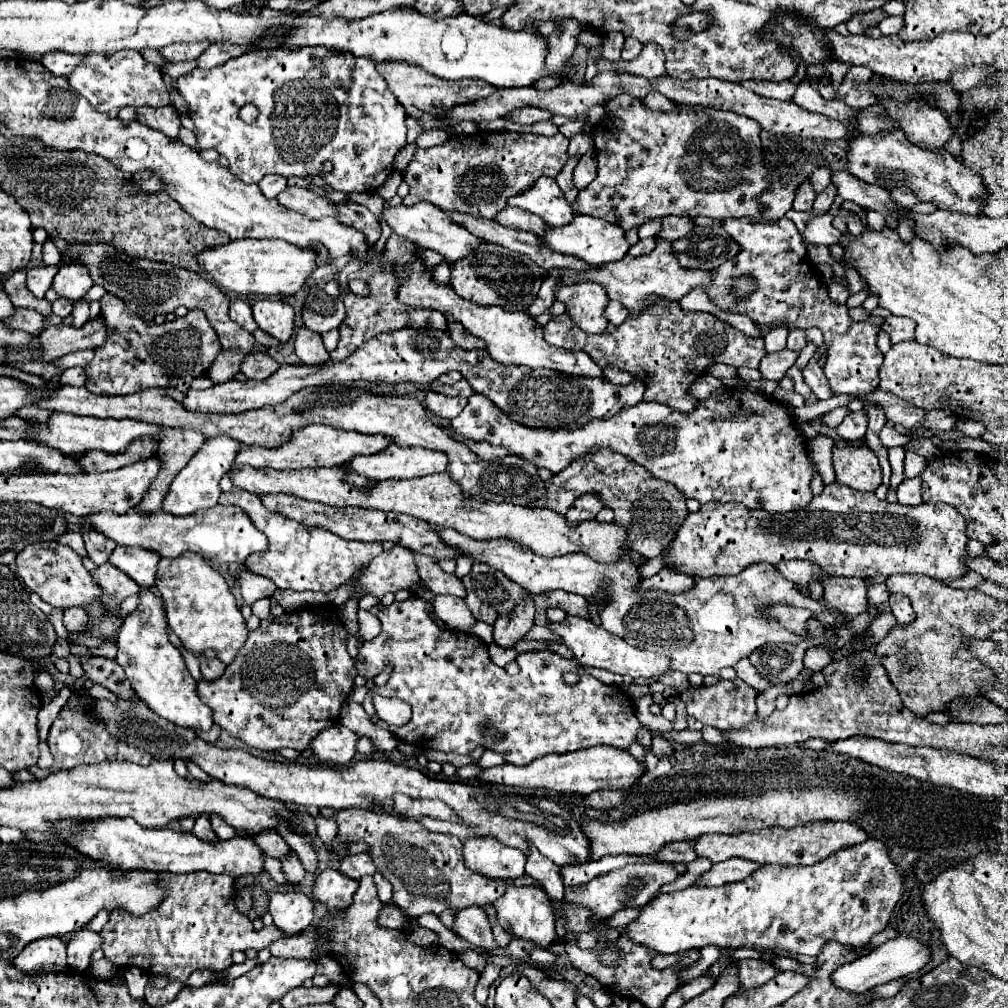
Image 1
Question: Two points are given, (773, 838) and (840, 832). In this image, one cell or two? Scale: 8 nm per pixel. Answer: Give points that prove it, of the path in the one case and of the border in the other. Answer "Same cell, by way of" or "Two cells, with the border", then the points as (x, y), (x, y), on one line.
Same cell, by way of (793, 835), (816, 834)

